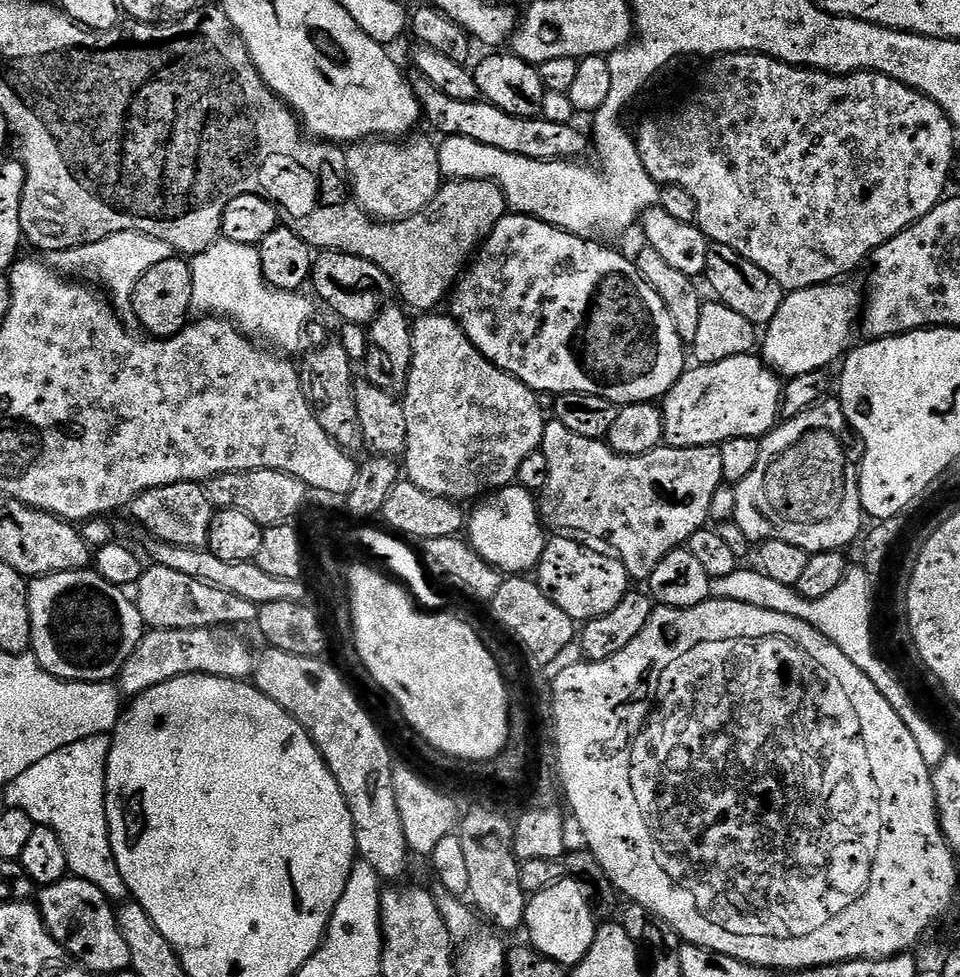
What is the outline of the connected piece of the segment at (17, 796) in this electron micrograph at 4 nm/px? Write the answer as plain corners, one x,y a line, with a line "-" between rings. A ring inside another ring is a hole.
107,735
70,742
70,746
54,750
54,754
30,766
26,774
18,774
3,789
2,796
8,808
22,810
36,825
58,834
58,842
66,850
69,873
75,879
98,886
113,902
124,902
130,893
110,846
106,818
106,770
111,749
112,742

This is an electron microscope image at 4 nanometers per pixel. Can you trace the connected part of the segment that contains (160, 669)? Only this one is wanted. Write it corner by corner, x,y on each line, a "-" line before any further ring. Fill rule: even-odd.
154,628
145,631
134,654
126,658
118,677
118,687
125,697
135,698
162,682
179,676
213,676
227,680
247,681
256,671
257,653
244,640
227,636
227,631
211,628
166,630

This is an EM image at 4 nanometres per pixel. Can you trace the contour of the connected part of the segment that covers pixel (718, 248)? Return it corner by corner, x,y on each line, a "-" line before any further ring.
709,243
703,279
708,280
713,294
716,295
713,297
719,303
730,306
730,310
742,314
742,318
746,318
746,322
757,326
766,326
772,321
774,314
778,314
778,306
782,306
786,295
785,289
781,288
778,282
774,282
774,278
770,278
770,274
766,274
766,270
762,270
758,266
754,266
754,262
742,258
742,254
738,254
738,250
730,250
730,246
721,244

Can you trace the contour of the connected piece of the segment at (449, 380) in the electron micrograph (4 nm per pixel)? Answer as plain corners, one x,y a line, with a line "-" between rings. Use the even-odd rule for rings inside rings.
440,314
421,315
419,317
420,321
415,321
412,324
412,361
410,362
408,385
404,387
402,393
402,403
404,405
407,427
407,448
402,453
402,468
406,473
408,481
414,486
418,486
418,490
426,490
435,496
441,496
447,500
457,502
465,502
464,500
472,499
472,501
475,501
485,494
492,494
499,489
509,487
517,479
519,467
522,462
525,462
526,458
529,458
530,455
539,449
540,443
542,442
542,434
544,433
546,415
544,416
544,408
540,405
541,397
537,393
527,388
518,378
514,378
510,374
503,372
494,362
487,360
474,346
474,342
470,342
470,338
466,338
464,329
452,319
451,315
436,315

